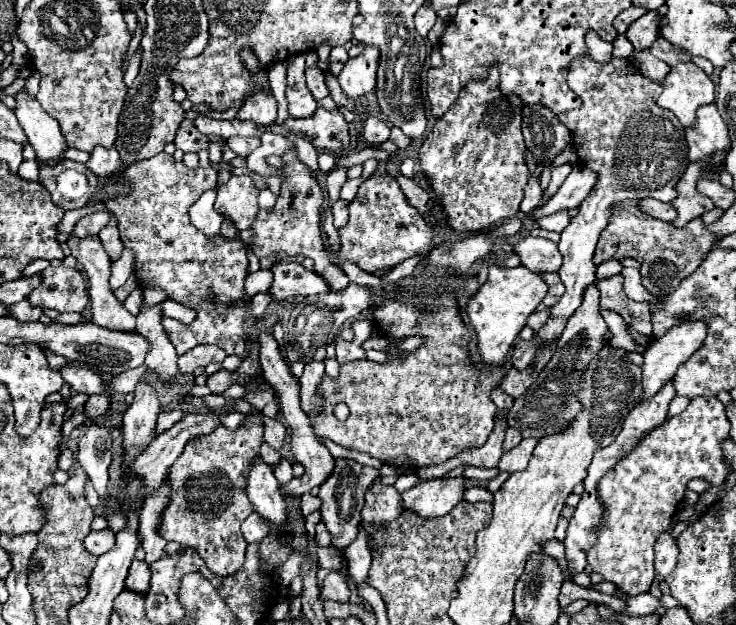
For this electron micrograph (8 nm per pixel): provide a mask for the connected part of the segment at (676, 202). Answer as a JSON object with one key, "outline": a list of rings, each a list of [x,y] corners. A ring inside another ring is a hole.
{"outline":[[[688,164],[684,176],[680,178],[680,182],[676,184],[676,192],[678,196],[672,200],[672,206],[676,208],[678,216],[670,222],[676,228],[686,226],[690,220],[700,218],[706,210],[714,208],[714,202],[704,198],[698,190],[696,190],[696,182],[700,180],[700,166],[692,166]]]}

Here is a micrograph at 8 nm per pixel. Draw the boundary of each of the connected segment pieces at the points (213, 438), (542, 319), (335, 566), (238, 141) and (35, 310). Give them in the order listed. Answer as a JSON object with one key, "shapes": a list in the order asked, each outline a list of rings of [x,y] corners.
{"shapes":[[[[248,416],[246,424],[238,430],[228,430],[218,426],[212,434],[200,436],[194,442],[188,442],[182,456],[170,466],[168,480],[172,482],[172,502],[168,510],[164,510],[164,520],[160,524],[160,535],[168,542],[184,544],[200,554],[200,558],[208,564],[208,568],[218,576],[230,576],[244,566],[244,554],[248,542],[240,530],[240,524],[252,514],[252,504],[244,494],[244,482],[252,464],[254,454],[260,452],[262,444],[262,420],[258,416]]],[[[544,308],[544,310],[540,310],[540,312],[534,312],[534,314],[528,318],[528,326],[530,326],[532,330],[540,330],[540,328],[546,324],[548,318],[550,318],[550,308]]],[[[317,545],[317,554],[319,557],[319,566],[328,570],[338,570],[342,568],[348,576],[348,568],[340,566],[340,556],[330,547],[320,547]]],[[[232,136],[226,140],[230,150],[240,156],[240,158],[246,158],[250,152],[254,152],[258,146],[260,146],[260,138],[254,138],[254,136],[248,136],[248,138],[242,138],[242,136]]],[[[24,300],[24,302],[18,302],[14,306],[10,306],[10,316],[18,318],[18,320],[24,320],[24,322],[32,322],[32,320],[38,320],[42,316],[44,308],[38,308],[38,306],[32,306],[30,300]]]]}

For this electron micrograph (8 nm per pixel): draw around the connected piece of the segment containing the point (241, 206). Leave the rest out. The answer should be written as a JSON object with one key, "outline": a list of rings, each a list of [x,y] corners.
{"outline":[[[232,176],[226,184],[216,188],[218,198],[214,208],[232,218],[238,230],[248,230],[258,214],[258,188],[250,176]]]}

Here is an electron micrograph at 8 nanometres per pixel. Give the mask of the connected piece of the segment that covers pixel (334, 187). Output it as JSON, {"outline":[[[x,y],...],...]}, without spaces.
{"outline":[[[336,168],[336,170],[332,170],[332,172],[328,174],[326,192],[328,192],[328,196],[330,196],[330,204],[340,196],[340,190],[342,190],[344,182],[348,180],[346,172],[348,172],[348,168]]]}

